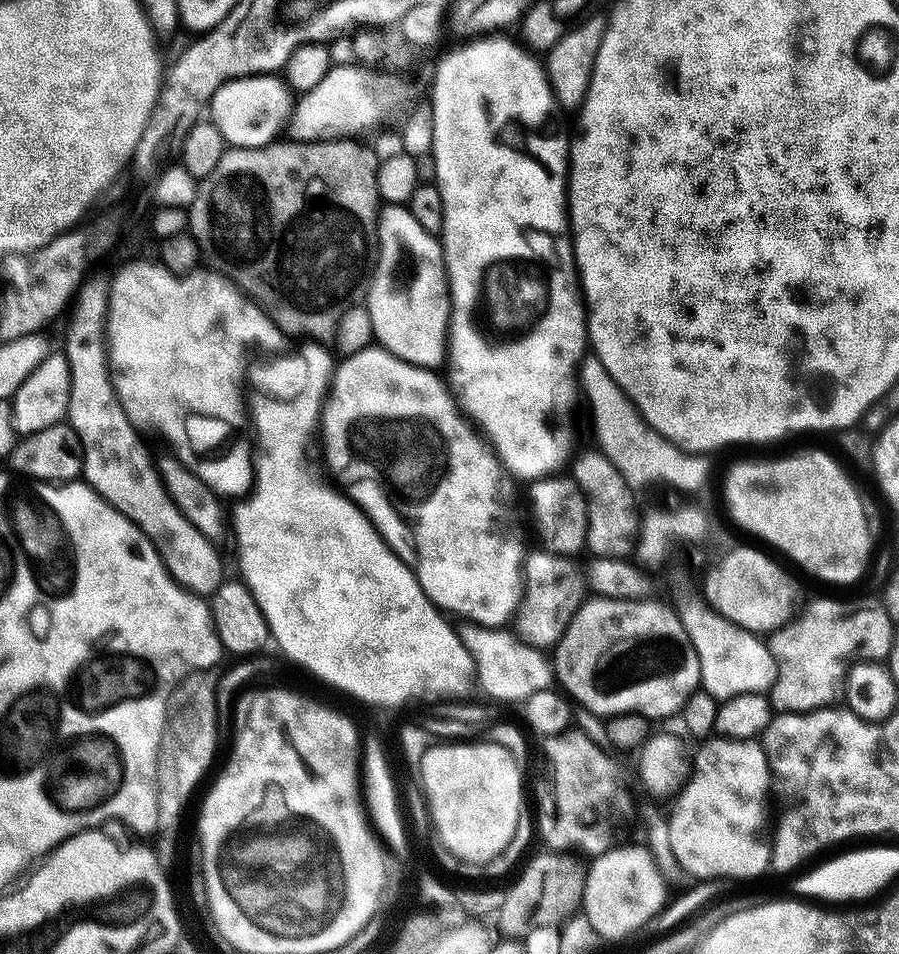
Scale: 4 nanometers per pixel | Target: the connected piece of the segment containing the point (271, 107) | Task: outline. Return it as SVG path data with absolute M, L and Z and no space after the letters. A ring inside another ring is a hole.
M272 74L240 76L236 80L228 80L212 95L210 119L214 126L218 126L225 145L234 148L261 148L277 139L280 126L283 122L285 125L294 107L294 96L276 78Z

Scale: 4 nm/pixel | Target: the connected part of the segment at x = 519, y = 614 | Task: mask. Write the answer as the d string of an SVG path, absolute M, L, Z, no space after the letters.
M536 550L531 556L532 553L522 564L522 595L514 613L514 635L532 648L548 650L572 620L572 615L582 603L582 595L576 585L576 568L571 559L543 550Z

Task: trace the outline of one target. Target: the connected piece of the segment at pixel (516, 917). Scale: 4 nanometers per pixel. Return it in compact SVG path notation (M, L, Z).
M547 851L536 855L525 866L518 880L505 891L503 906L498 911L505 937L520 938L530 933L531 929L559 925L571 917L583 901L587 876L585 863L570 852Z

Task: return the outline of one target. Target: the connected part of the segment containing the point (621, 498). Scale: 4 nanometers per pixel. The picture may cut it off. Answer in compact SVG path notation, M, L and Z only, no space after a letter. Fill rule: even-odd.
M593 450L578 456L571 461L570 476L576 480L588 504L587 551L592 551L591 555L596 558L608 556L618 560L631 557L641 520L641 513L636 512L637 493L601 451Z

